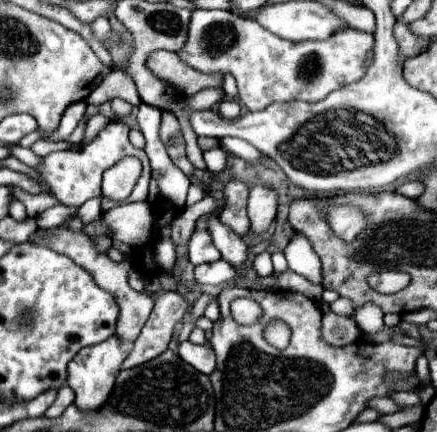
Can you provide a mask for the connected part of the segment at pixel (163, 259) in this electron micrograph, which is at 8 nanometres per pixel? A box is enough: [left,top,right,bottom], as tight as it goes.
[156,240,174,270]

